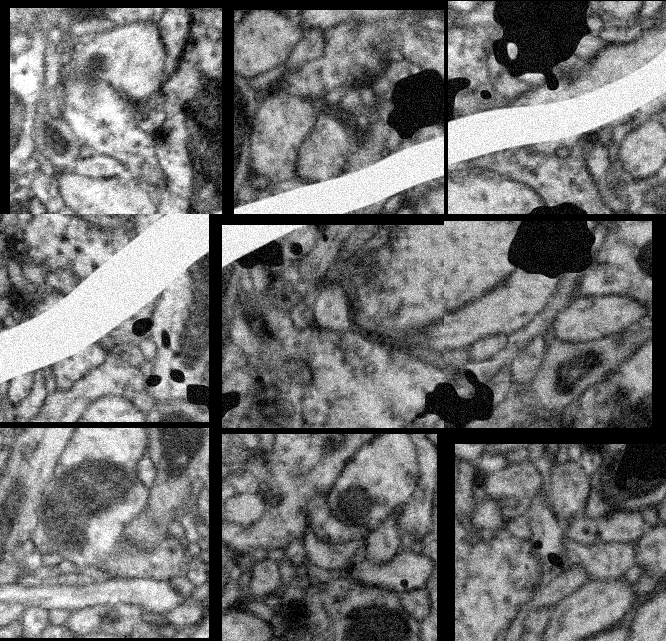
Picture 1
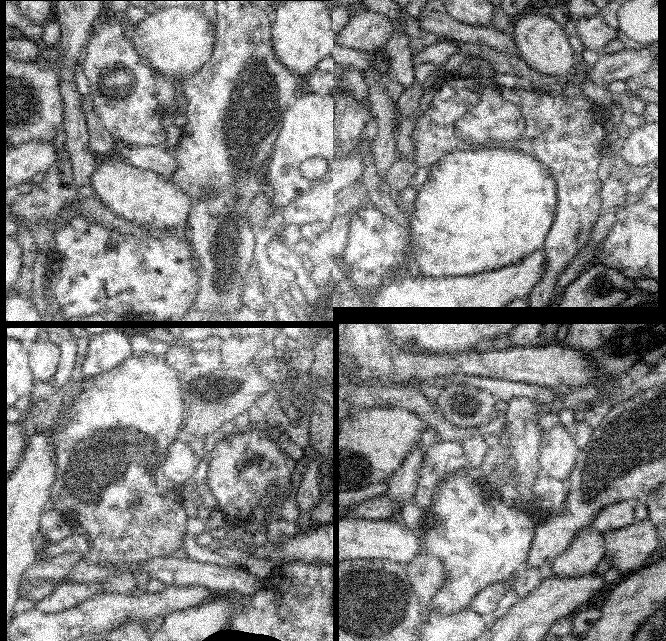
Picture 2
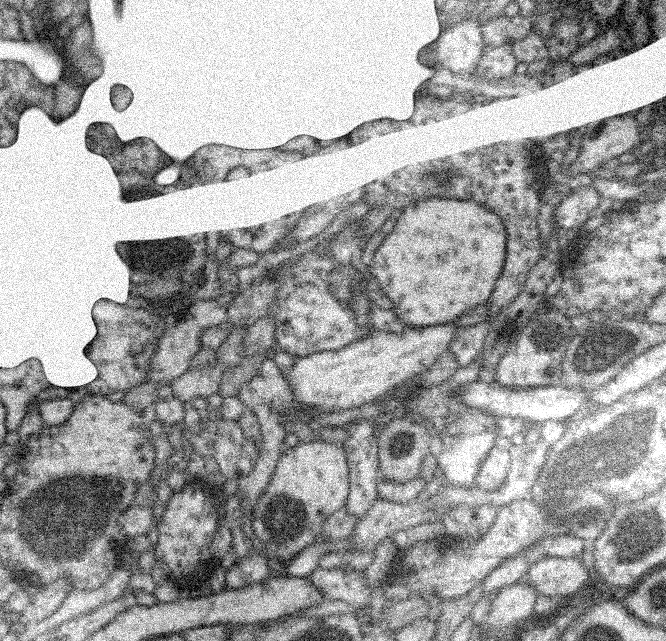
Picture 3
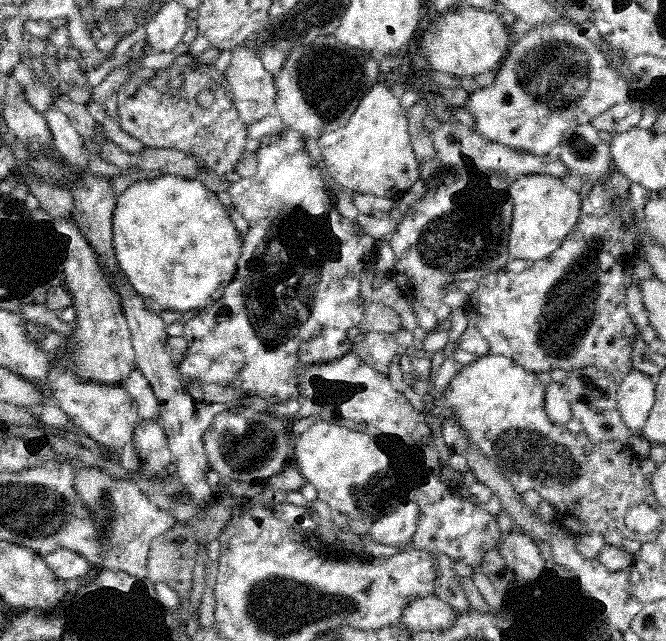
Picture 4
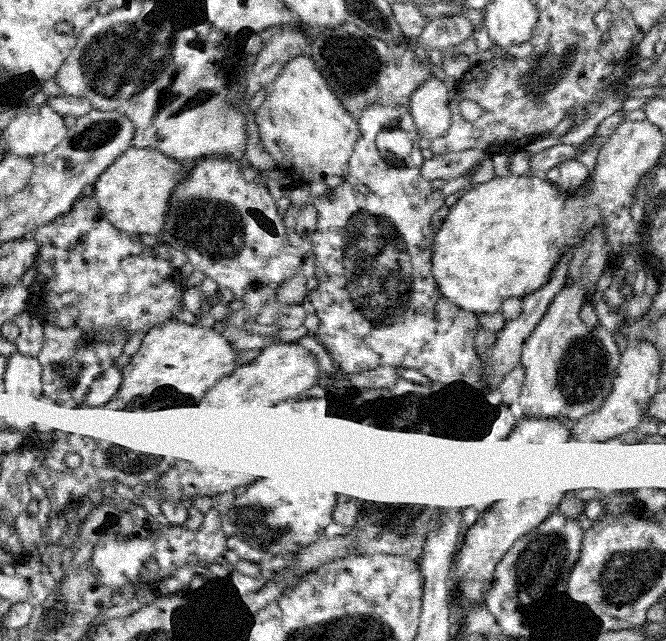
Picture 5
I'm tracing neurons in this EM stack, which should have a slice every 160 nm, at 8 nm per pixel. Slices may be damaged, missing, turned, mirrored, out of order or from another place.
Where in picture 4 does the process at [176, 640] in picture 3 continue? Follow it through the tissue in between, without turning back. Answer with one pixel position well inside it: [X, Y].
[428, 614]

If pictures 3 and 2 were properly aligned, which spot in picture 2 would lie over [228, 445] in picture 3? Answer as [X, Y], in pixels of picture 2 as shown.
[288, 397]

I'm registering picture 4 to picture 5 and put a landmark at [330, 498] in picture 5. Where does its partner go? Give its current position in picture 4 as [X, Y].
[314, 450]

